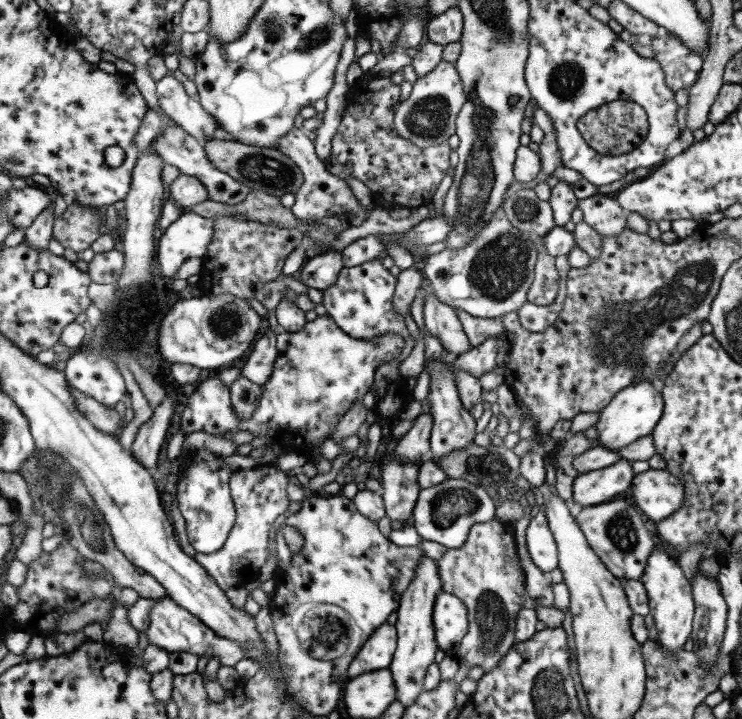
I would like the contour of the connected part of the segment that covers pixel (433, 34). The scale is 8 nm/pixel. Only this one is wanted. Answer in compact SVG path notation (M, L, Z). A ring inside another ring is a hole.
M449 8L443 14L433 18L428 17L425 23L425 41L433 44L449 44L458 42L462 30L462 15L458 8Z

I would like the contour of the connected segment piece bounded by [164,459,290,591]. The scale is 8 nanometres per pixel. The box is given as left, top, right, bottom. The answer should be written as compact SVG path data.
M180 460L171 461L171 468L169 468L169 475L166 477L164 488L167 494L171 494L171 515L168 518L174 530L174 538L182 552L191 556L211 575L213 581L223 591L243 587L247 582L255 581L259 576L259 569L265 564L267 556L269 556L267 549L269 528L278 523L276 519L279 519L279 514L284 514L290 504L285 492L288 484L287 475L273 465L256 465L253 468L247 468L247 470L237 469L231 472L228 479L228 490L235 509L233 526L231 526L225 542L219 550L210 554L201 554L193 550L193 547L186 541L184 520L175 501L177 484L184 472L182 469Z

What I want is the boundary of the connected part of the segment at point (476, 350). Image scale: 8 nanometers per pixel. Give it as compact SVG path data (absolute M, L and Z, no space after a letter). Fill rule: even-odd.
M497 337L487 338L483 340L479 346L471 347L471 350L460 353L458 357L454 357L450 361L451 365L457 366L459 370L467 370L467 374L479 378L483 372L489 372L495 368L495 353Z

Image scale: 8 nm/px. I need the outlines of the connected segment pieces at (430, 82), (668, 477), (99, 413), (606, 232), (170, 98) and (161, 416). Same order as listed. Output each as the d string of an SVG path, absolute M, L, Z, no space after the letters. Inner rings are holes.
M439 61L425 76L415 80L409 96L397 104L393 128L397 134L419 148L443 144L454 134L454 122L465 96L453 62Z
M665 469L634 473L628 490L632 505L654 522L673 514L684 500L682 483Z
M67 384L73 399L75 399L75 405L77 409L83 413L86 420L89 420L90 424L97 428L100 432L111 435L119 428L119 424L123 423L123 419L119 417L119 414L112 408L98 404L93 398L81 394L79 390L75 390L71 384Z
M597 193L596 195L578 200L577 208L583 214L583 222L591 226L600 238L617 236L626 227L625 210L617 201Z
M163 76L155 82L155 93L161 111L198 143L214 138L216 120L201 108L197 98L187 96L177 79Z
M165 395L163 401L152 409L151 418L139 426L133 440L132 456L142 468L150 472L155 471L159 449L167 436L167 428L172 416L173 402L171 396Z

